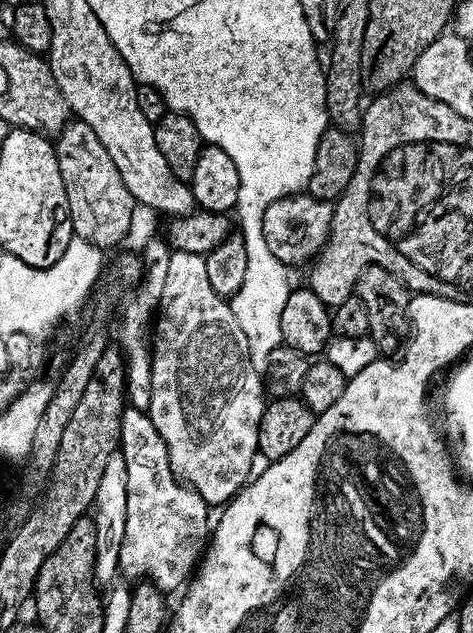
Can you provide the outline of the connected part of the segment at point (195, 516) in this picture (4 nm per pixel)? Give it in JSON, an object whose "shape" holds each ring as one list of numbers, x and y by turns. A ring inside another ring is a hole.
{"shape":[[132,406,124,409,119,455,127,466,127,526,123,530,123,546,119,550,120,571,130,581,137,582,144,578,162,592,172,593,172,588,180,589,194,575,208,545,211,535,210,505,194,488,177,479,171,470,167,446,149,415,142,409]]}

